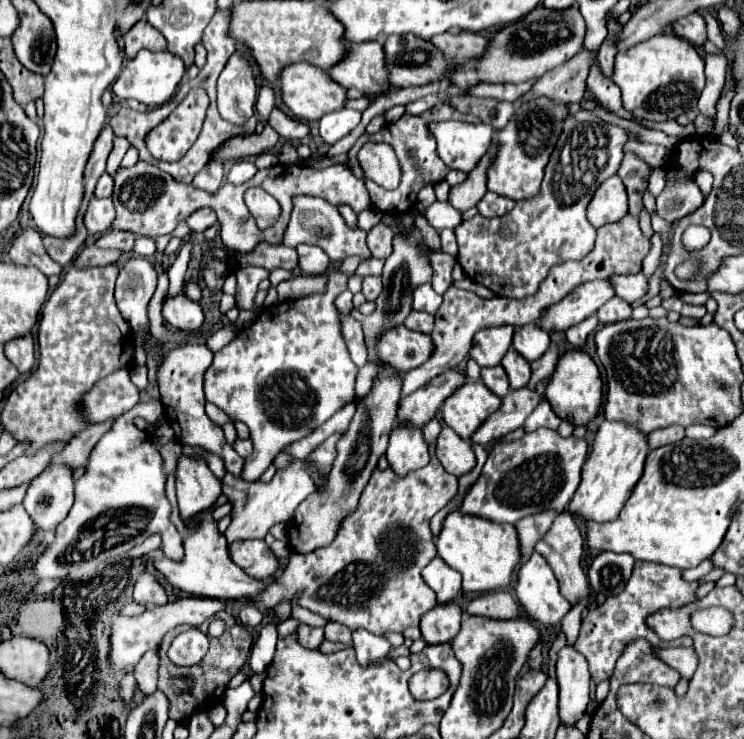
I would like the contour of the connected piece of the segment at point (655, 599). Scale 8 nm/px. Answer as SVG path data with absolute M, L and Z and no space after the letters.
M636 561L634 573L628 585L624 587L624 591L616 597L608 597L600 607L588 611L586 619L582 621L578 641L574 643L574 647L588 659L590 675L594 683L612 677L616 659L622 655L624 647L636 639L648 639L650 645L658 645L658 647L692 647L690 637L678 637L674 641L660 639L654 633L654 629L646 625L646 617L660 609L680 609L694 603L698 599L696 597L698 585L700 585L698 581L682 579L682 569L674 569L666 565L650 565L648 561Z

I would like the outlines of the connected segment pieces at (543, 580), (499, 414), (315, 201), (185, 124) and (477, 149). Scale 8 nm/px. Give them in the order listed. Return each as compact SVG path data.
M538 553L522 565L512 591L524 611L542 625L558 625L572 607L562 597L554 571Z
M518 389L510 391L506 397L502 397L502 407L488 417L488 421L474 433L472 443L488 445L492 439L498 439L518 427L524 425L526 417L538 407L538 403L544 401L544 395L540 395L536 389Z
M298 195L292 199L292 203L294 203L294 209L292 209L292 217L290 217L290 223L286 227L282 245L286 245L286 247L296 247L300 243L316 245L316 247L324 249L324 253L332 261L342 261L350 255L358 255L362 259L370 257L370 251L366 247L366 233L362 229L348 227L332 203L328 203L320 197L308 197L308 195L306 197Z
M192 89L188 97L160 123L148 137L150 153L160 161L178 161L196 141L208 109L208 95L204 89Z
M440 121L430 125L438 141L438 157L450 167L468 173L474 169L478 159L488 151L494 129L484 123L462 123L462 121Z

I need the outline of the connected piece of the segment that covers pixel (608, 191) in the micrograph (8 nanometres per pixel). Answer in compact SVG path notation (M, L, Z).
M618 175L606 179L588 205L588 221L598 229L606 223L620 221L628 213L626 187Z

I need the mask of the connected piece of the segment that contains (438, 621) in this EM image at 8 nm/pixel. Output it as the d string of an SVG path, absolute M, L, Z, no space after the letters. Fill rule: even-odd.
M436 605L430 613L424 613L420 619L420 631L422 639L428 645L440 645L452 641L452 637L458 633L462 621L460 607L454 605Z

